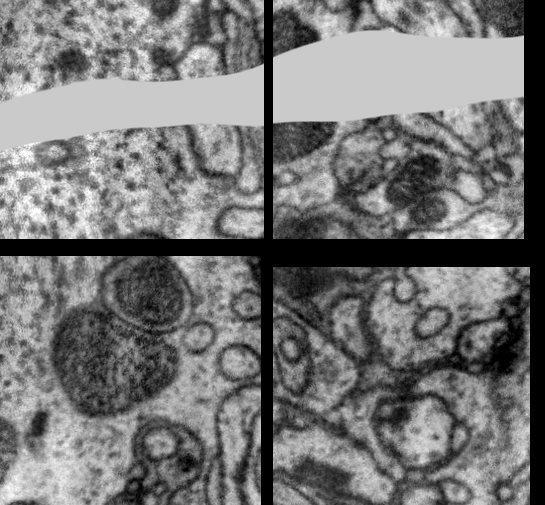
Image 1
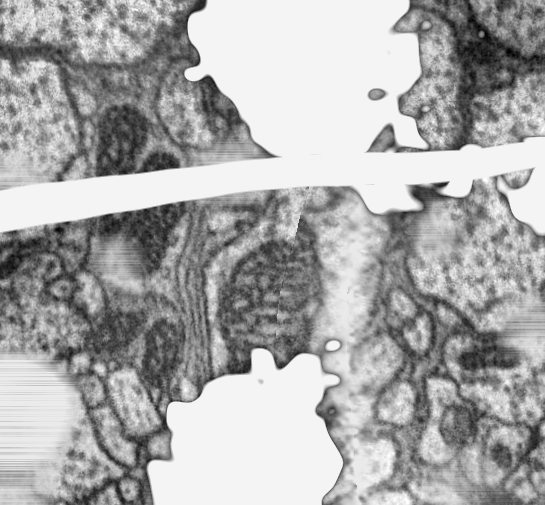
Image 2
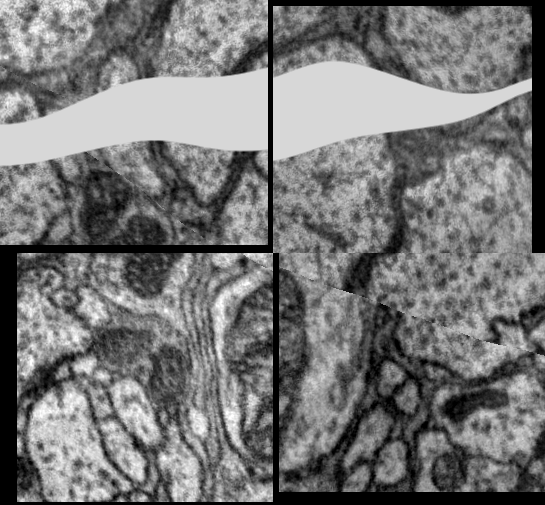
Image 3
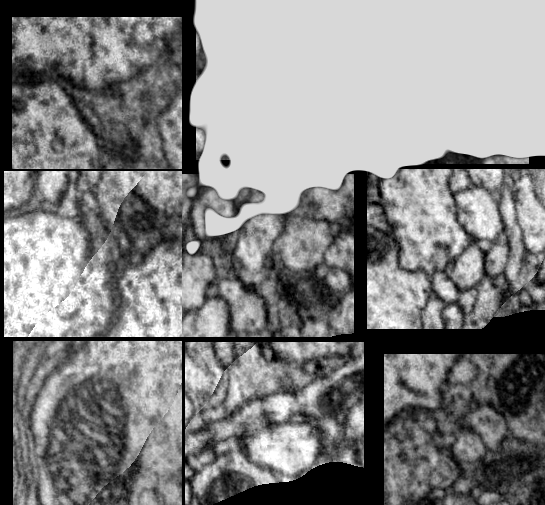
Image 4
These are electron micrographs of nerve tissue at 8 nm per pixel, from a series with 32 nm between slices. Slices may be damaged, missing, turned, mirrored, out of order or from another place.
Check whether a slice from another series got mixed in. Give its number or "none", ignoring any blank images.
1

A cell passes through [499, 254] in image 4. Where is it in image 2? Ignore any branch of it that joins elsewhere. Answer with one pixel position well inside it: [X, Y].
[130, 488]

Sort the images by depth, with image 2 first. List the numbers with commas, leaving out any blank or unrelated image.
2, 3, 4

